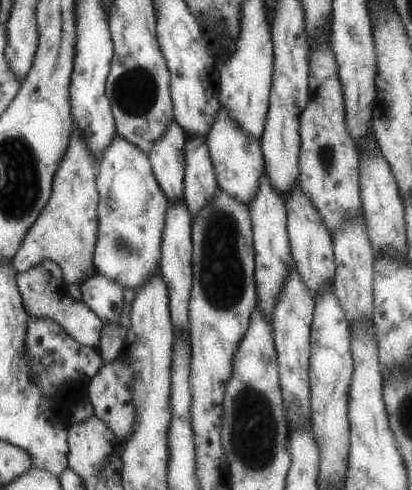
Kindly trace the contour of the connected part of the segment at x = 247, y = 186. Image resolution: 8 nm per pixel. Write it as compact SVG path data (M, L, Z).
M222 106L219 112L215 113L213 124L204 140L219 190L238 203L248 206L258 189L259 177L263 174L259 140L242 133Z

